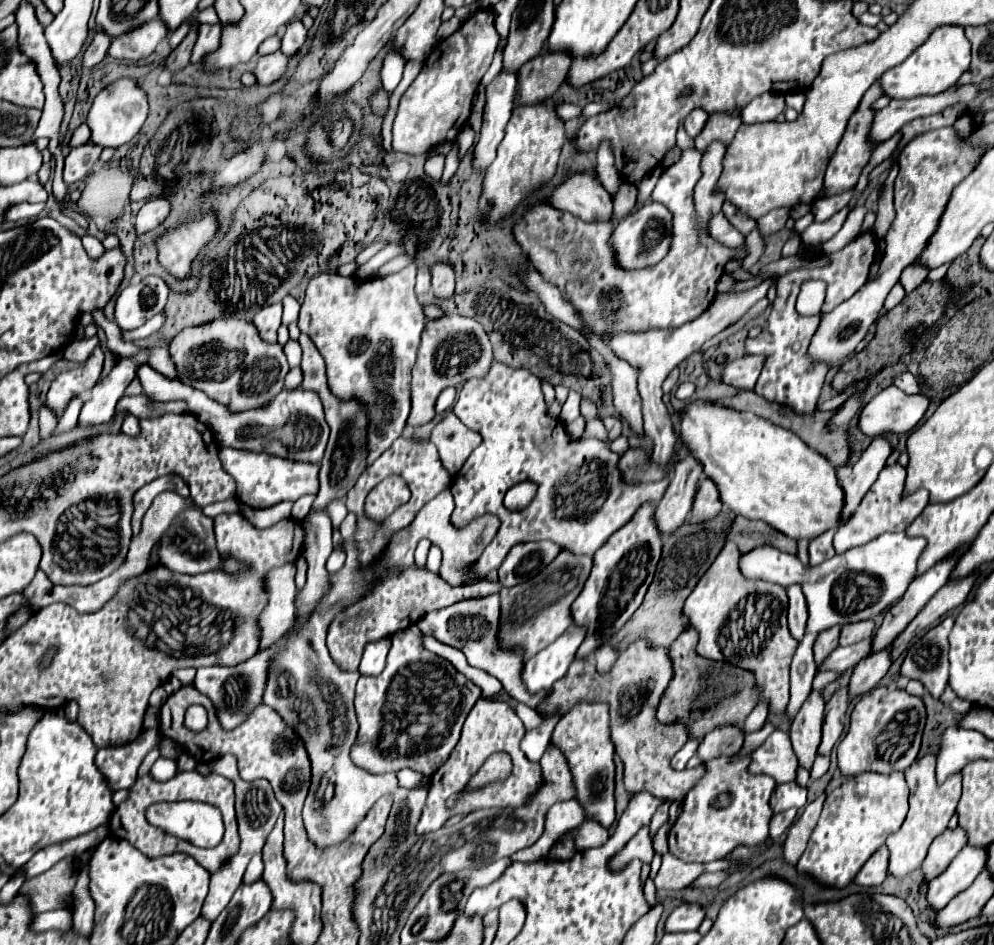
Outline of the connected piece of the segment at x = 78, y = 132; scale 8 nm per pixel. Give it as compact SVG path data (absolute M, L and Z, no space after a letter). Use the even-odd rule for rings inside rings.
M83 123L83 125L79 125L79 127L75 129L75 135L71 137L71 145L73 145L73 147L75 147L75 145L83 145L83 143L89 141L89 137L91 137L91 129L89 129L87 123Z

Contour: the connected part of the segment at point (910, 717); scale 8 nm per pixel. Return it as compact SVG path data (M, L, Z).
M875 687L855 705L849 731L837 747L839 769L845 777L865 771L905 771L917 757L925 727L925 705L919 697L897 687Z

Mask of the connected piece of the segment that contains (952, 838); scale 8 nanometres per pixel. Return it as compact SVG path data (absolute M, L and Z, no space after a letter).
M961 827L953 831L947 829L945 833L941 833L941 837L937 837L931 843L929 853L921 865L925 881L931 881L937 875L941 875L965 845L967 845L967 835Z

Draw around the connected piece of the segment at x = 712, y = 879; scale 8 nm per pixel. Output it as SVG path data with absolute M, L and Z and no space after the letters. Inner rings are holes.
M703 873L693 883L693 887L719 887L719 885L721 885L721 873Z

